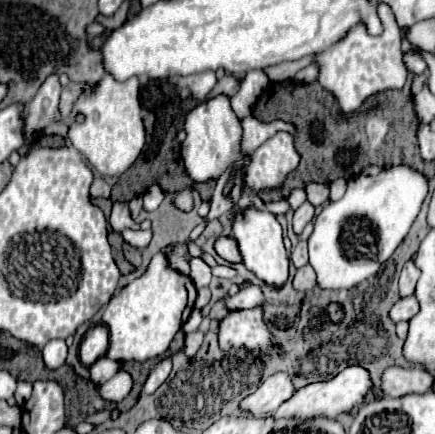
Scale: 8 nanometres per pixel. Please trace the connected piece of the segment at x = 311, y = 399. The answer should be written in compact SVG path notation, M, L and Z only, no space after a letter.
M354 364L347 366L341 374L331 378L329 382L315 382L295 392L295 398L287 400L279 410L273 414L275 418L315 418L315 416L327 416L337 418L343 412L351 412L353 408L361 406L371 388L369 372L361 366Z

